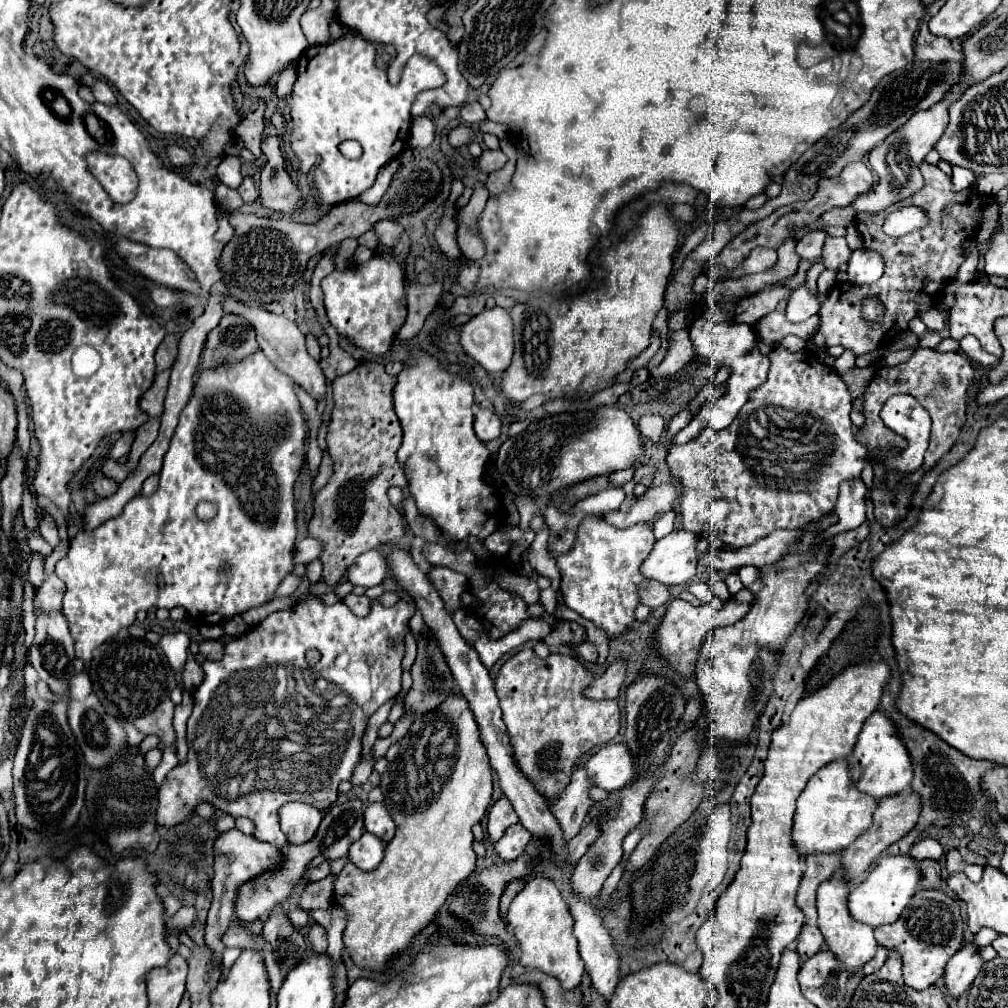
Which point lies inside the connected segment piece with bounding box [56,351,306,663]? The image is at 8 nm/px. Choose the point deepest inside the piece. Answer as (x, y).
(240, 440)

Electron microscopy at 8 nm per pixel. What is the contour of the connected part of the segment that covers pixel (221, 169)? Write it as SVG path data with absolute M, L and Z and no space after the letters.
M224 156L218 165L218 179L230 187L236 189L242 183L241 161L236 156Z

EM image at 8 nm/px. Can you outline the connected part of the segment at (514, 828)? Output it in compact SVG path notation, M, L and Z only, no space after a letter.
M516 823L516 825L510 825L504 831L502 839L494 843L494 851L496 851L496 855L500 859L512 861L512 859L516 859L524 851L528 841L530 841L530 831L524 829L522 823Z

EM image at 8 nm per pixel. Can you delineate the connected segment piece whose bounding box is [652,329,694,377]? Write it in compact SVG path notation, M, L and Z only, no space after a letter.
M680 329L672 335L672 343L666 351L664 361L652 371L652 377L672 377L682 371L694 357L692 341L688 339L688 329Z

